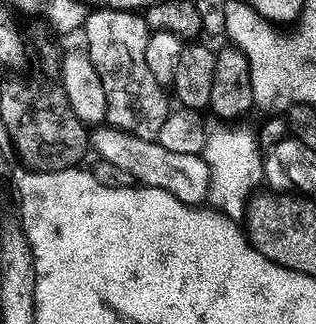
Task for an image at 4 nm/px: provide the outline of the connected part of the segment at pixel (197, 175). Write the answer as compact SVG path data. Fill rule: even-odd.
M98 125L90 131L90 145L93 154L99 160L108 161L132 174L139 175L139 178L146 179L147 183L161 184L174 190L174 193L183 199L199 199L205 191L206 168L198 159L190 158L189 155L174 155L174 152L155 147L149 139L136 137L132 133L120 131L109 125Z

